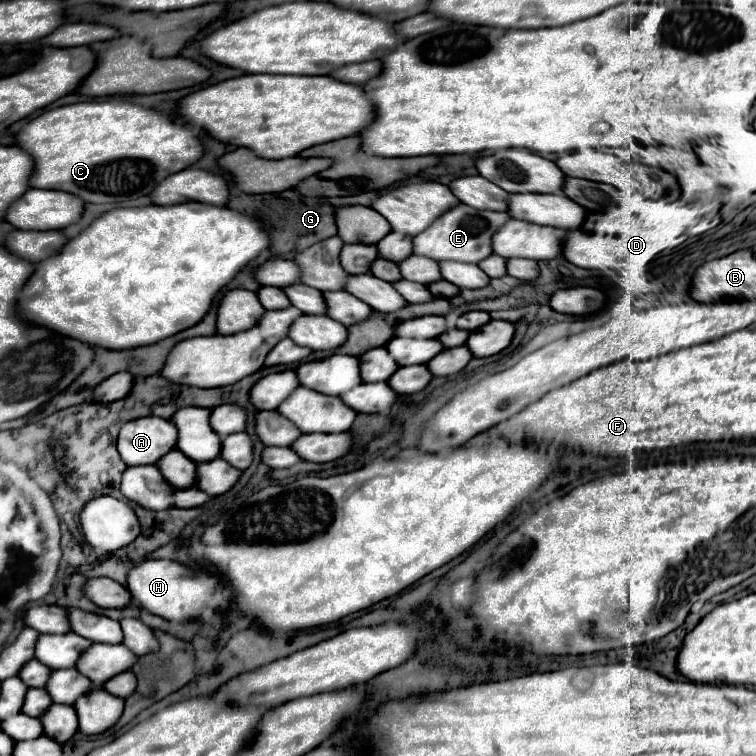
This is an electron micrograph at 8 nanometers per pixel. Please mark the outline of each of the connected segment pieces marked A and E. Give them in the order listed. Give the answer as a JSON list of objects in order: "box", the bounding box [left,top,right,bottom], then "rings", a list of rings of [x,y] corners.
[{"box":[116,416,176,466],"rings":[[[158,416],[130,420],[120,428],[116,448],[128,466],[156,464],[176,446],[176,426]]]},{"box":[414,204,508,264],"rings":[[[458,204],[446,214],[442,214],[438,220],[432,222],[424,232],[420,232],[414,238],[414,250],[420,250],[416,254],[428,256],[432,260],[458,260],[458,262],[472,262],[478,264],[480,260],[488,258],[492,254],[492,234],[508,220],[508,212],[476,212],[468,208],[466,204]]]}]

